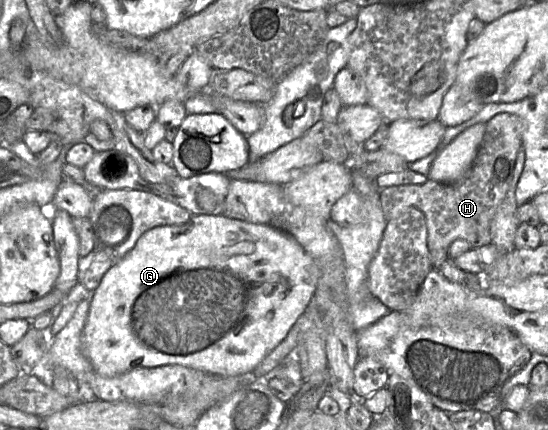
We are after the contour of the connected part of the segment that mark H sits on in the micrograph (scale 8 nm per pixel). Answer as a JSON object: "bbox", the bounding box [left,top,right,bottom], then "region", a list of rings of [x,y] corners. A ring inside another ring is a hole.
{"bbox":[380,113,524,269],"region":[[[499,113],[486,122],[473,164],[460,181],[447,184],[428,178],[422,184],[393,185],[380,189],[381,207],[386,221],[399,217],[411,206],[423,212],[431,269],[438,269],[449,258],[448,247],[456,239],[466,240],[471,248],[490,244],[490,223],[513,179],[524,129],[524,122],[519,116]]]}

